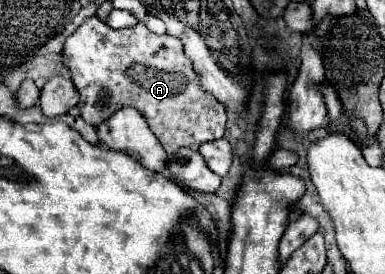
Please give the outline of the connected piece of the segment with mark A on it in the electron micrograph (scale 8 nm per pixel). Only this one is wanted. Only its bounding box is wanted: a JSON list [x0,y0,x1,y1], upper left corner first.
[62,17,226,155]

